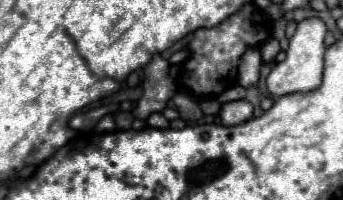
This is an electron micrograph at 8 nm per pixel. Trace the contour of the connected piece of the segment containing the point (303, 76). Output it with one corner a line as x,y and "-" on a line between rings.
305,19
297,25
295,35
289,41
287,57
281,63
275,63
269,77
267,77
267,91
273,97
289,95
289,93
311,93
319,89
321,85
321,73
323,73
323,53
325,53
325,23
321,19

